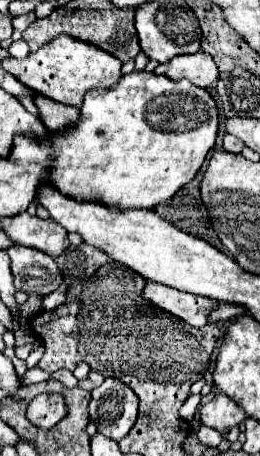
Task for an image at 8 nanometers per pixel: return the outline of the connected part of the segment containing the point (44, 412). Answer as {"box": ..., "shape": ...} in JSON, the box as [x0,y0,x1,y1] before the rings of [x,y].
{"box":[27,393,67,427],"shape":[[[41,393],[27,407],[27,417],[33,419],[37,427],[53,427],[65,415],[67,409],[59,393]]]}

